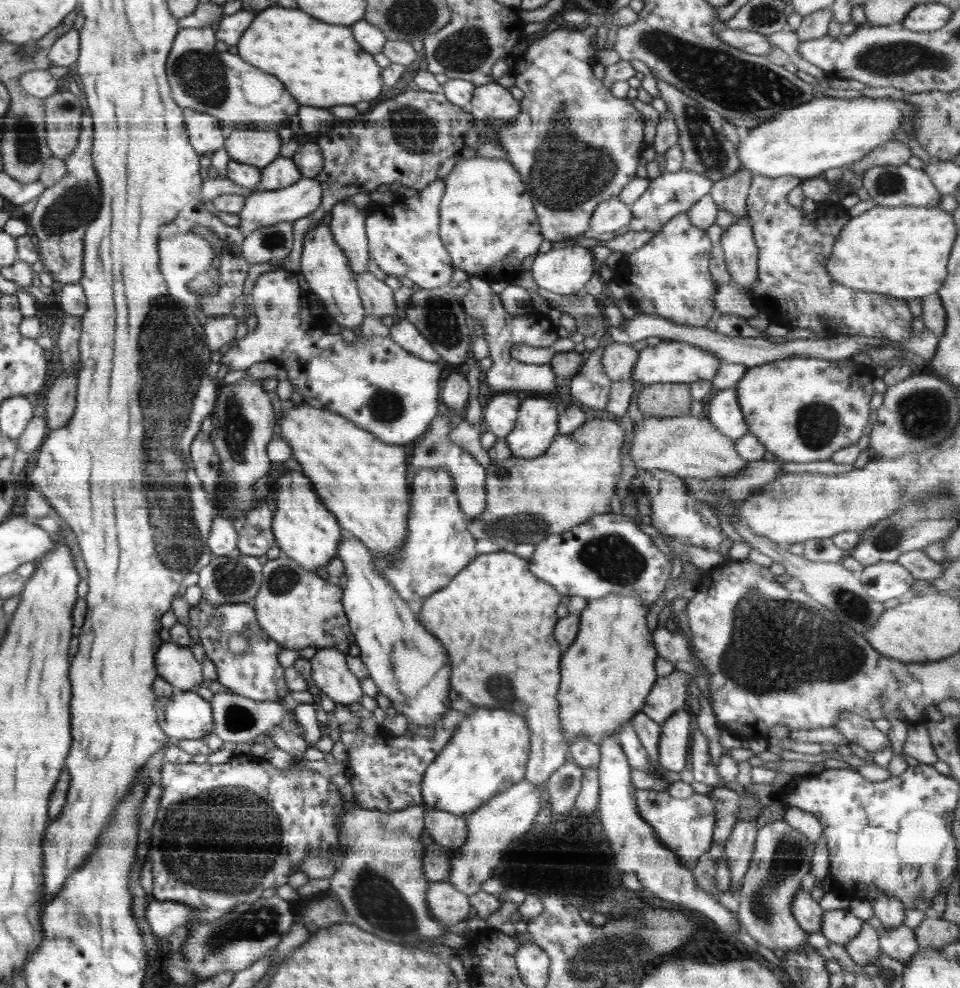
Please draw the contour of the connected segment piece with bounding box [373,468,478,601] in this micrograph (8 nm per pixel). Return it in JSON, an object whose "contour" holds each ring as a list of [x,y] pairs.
{"contour":[[[444,468],[420,469],[412,478],[409,488],[412,497],[410,497],[406,541],[401,550],[397,552],[394,561],[385,556],[373,556],[374,570],[378,570],[378,574],[382,574],[390,582],[390,586],[398,592],[398,596],[405,601],[422,600],[422,598],[427,598],[434,592],[438,592],[478,556],[475,550],[476,540],[468,530],[467,519],[459,506],[456,494],[454,494],[452,476]]]}

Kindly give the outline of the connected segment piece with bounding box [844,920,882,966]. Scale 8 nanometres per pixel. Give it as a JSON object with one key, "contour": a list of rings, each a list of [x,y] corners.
{"contour":[[[864,920],[862,930],[844,946],[852,960],[857,964],[868,966],[874,964],[874,960],[880,956],[880,933],[872,927],[868,920]]]}

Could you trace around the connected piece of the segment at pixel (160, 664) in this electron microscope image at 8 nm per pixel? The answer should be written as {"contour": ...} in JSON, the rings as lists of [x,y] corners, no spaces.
{"contour":[[[168,641],[158,647],[155,656],[158,677],[182,691],[195,690],[204,684],[201,663],[194,658],[190,649],[190,646]]]}

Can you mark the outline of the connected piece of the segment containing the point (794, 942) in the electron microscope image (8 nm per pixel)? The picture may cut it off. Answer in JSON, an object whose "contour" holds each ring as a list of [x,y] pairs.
{"contour":[[[784,819],[768,824],[757,832],[750,868],[746,870],[741,890],[734,896],[740,903],[738,916],[742,928],[746,928],[748,936],[751,936],[758,944],[770,948],[772,951],[775,948],[781,948],[786,952],[798,952],[802,946],[808,946],[808,935],[794,919],[790,906],[792,906],[796,894],[801,890],[802,877],[810,872],[814,847],[814,844],[806,842],[804,834],[790,829]]]}

